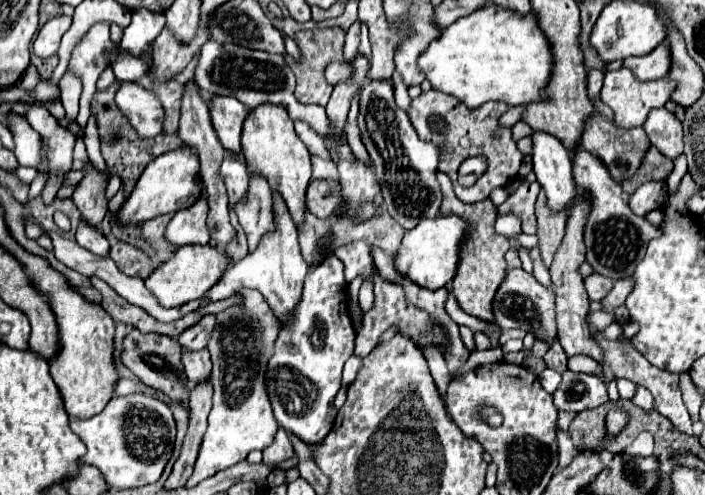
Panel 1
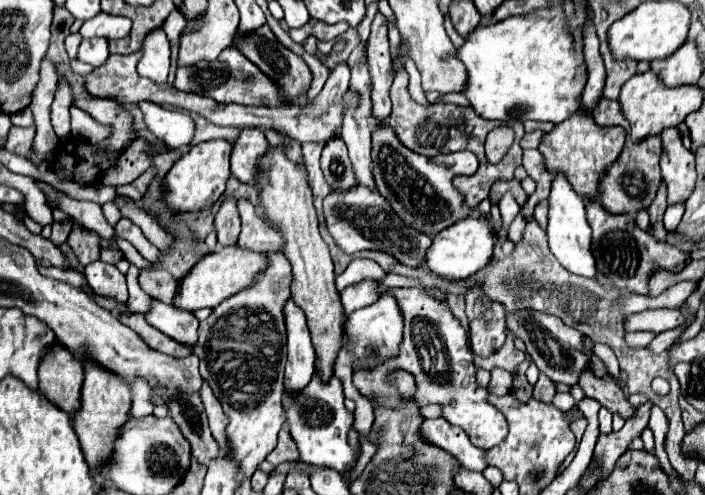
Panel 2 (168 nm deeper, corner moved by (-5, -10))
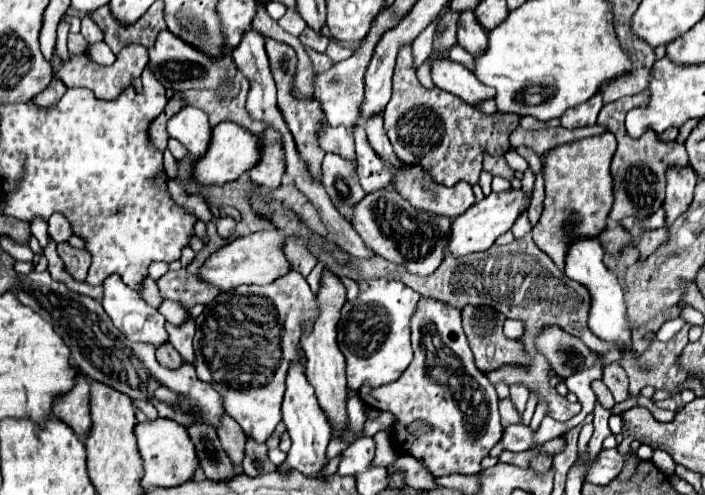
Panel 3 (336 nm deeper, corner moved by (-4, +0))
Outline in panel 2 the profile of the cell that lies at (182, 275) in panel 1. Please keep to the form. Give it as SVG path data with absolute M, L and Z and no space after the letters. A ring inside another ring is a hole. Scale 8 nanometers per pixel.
M227 246L217 252L211 252L205 258L201 258L189 270L189 274L179 282L179 294L175 296L175 306L179 310L187 310L187 312L195 312L195 310L201 310L207 306L215 308L225 298L247 288L253 282L255 274L261 272L265 266L267 266L267 258L263 254L249 252L239 246Z

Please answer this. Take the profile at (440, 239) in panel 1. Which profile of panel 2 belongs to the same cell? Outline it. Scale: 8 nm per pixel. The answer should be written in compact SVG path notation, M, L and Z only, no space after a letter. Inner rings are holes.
M463 218L455 222L453 226L441 230L435 234L431 246L425 254L425 264L431 272L437 276L443 276L443 280L467 280L479 268L485 268L493 258L493 244L495 244L495 228L487 218Z

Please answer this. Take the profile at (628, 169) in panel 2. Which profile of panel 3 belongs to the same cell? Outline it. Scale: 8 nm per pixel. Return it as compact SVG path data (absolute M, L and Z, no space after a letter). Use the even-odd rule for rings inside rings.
M646 90L640 92L640 94L634 94L634 96L620 98L620 100L612 102L612 104L606 104L600 110L600 116L598 116L598 124L604 124L618 140L618 150L616 150L616 154L612 158L614 206L612 206L610 216L608 216L608 222L616 222L618 224L622 218L628 218L628 216L646 218L646 216L654 214L664 204L666 170L668 168L684 168L684 166L688 166L688 154L686 154L686 148L682 144L658 142L656 132L644 134L640 140L632 140L626 134L624 116L634 106L646 106L646 98L650 98L650 94L646 94Z

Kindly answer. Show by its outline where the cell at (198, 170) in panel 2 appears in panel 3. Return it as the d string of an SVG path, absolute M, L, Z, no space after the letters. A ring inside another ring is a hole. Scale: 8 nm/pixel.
M222 122L214 126L210 148L204 154L204 158L200 158L194 164L194 180L198 184L208 184L208 186L232 182L232 180L238 180L250 168L254 168L260 162L260 158L262 158L262 148L260 148L260 138L256 134L248 132L246 128L234 122Z

